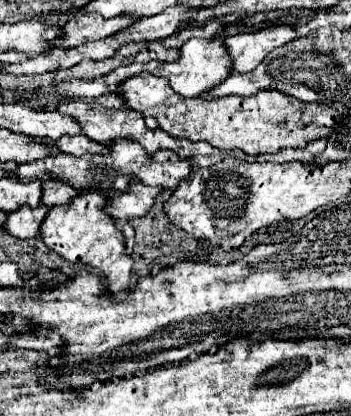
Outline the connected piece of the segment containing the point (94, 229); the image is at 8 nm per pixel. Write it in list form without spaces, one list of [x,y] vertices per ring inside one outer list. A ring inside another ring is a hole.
[[[87,192],[75,196],[69,204],[53,206],[41,224],[41,240],[47,248],[51,248],[69,262],[81,262],[103,270],[110,292],[118,293],[129,286],[133,260],[131,256],[123,254],[125,238],[115,226],[113,218],[103,212],[105,202],[107,198],[101,192]]]

